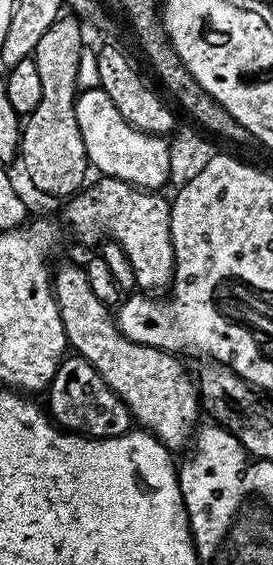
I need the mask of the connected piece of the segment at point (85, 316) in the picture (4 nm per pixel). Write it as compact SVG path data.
M62 264L55 267L52 272L54 285L54 297L56 306L60 310L60 318L64 322L64 334L67 345L77 355L84 357L92 367L104 378L104 382L126 404L131 417L138 420L143 429L155 436L160 443L165 444L171 450L185 449L192 433L195 431L198 420L198 408L200 412L200 393L193 375L186 373L184 365L178 361L179 357L173 352L168 352L152 346L144 346L132 342L117 326L111 309L96 294L92 294L92 286L88 286L85 267L74 264Z

